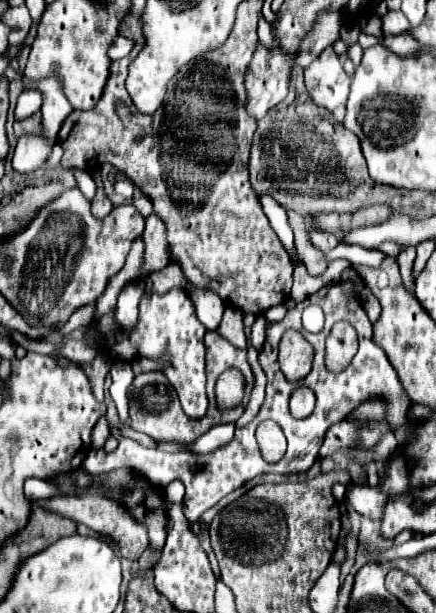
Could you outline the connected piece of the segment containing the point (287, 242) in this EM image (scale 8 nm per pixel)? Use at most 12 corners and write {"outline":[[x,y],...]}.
{"outline":[[259,194],[263,212],[293,260],[293,232],[287,214],[271,194]]}

